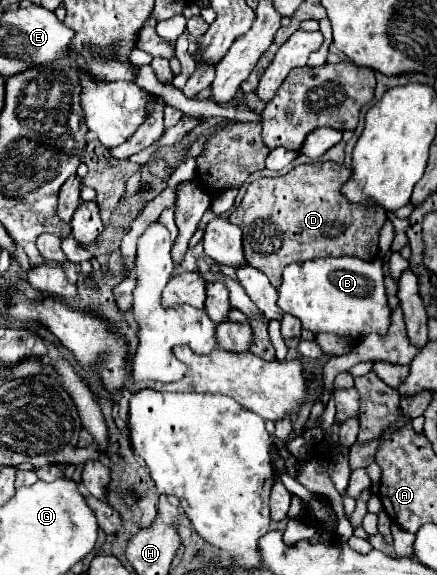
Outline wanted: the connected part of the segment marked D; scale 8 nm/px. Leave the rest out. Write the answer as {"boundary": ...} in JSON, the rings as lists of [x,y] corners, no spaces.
{"boundary":[[[337,162],[301,164],[277,178],[259,178],[249,184],[243,202],[229,214],[229,222],[243,230],[243,252],[247,266],[267,274],[277,288],[281,272],[293,262],[317,260],[327,256],[355,256],[361,260],[377,258],[379,232],[387,220],[379,206],[353,206],[341,196],[339,188],[349,180],[351,170]]]}

